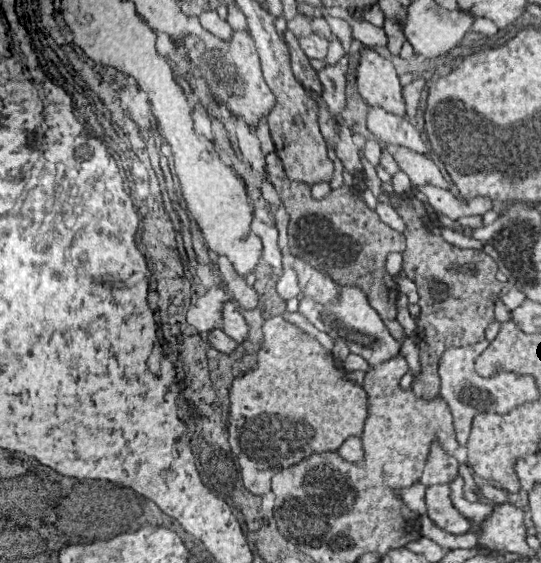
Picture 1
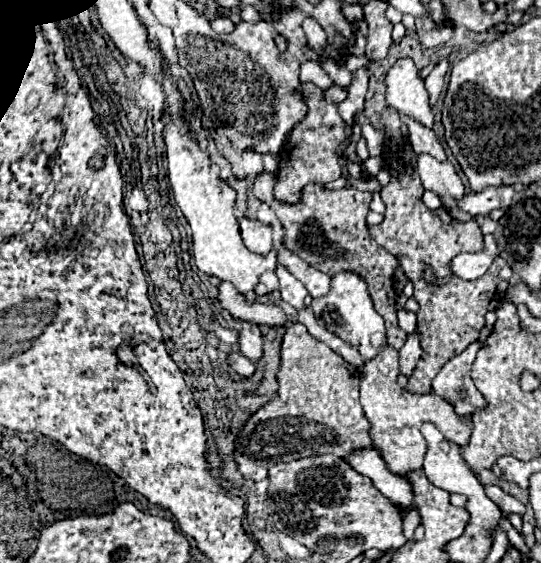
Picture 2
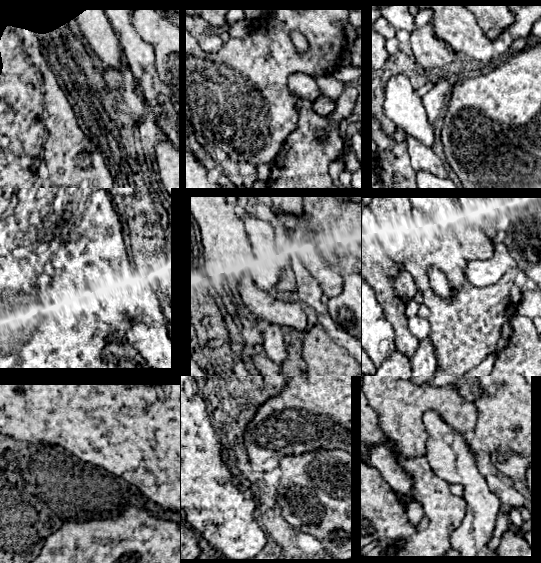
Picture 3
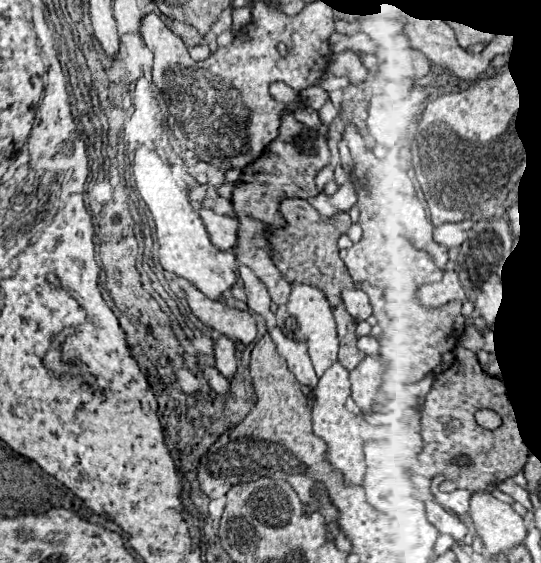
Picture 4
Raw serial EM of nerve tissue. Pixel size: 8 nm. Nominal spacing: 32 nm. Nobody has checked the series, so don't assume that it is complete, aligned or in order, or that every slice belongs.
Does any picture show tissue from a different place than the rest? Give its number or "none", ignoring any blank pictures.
none

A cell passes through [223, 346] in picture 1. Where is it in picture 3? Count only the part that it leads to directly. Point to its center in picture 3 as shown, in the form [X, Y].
[271, 371]

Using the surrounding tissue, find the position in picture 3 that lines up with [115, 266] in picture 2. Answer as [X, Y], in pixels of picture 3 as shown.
[99, 253]

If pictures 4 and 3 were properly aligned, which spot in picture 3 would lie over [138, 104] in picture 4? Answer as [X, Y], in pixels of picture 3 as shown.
[148, 105]

